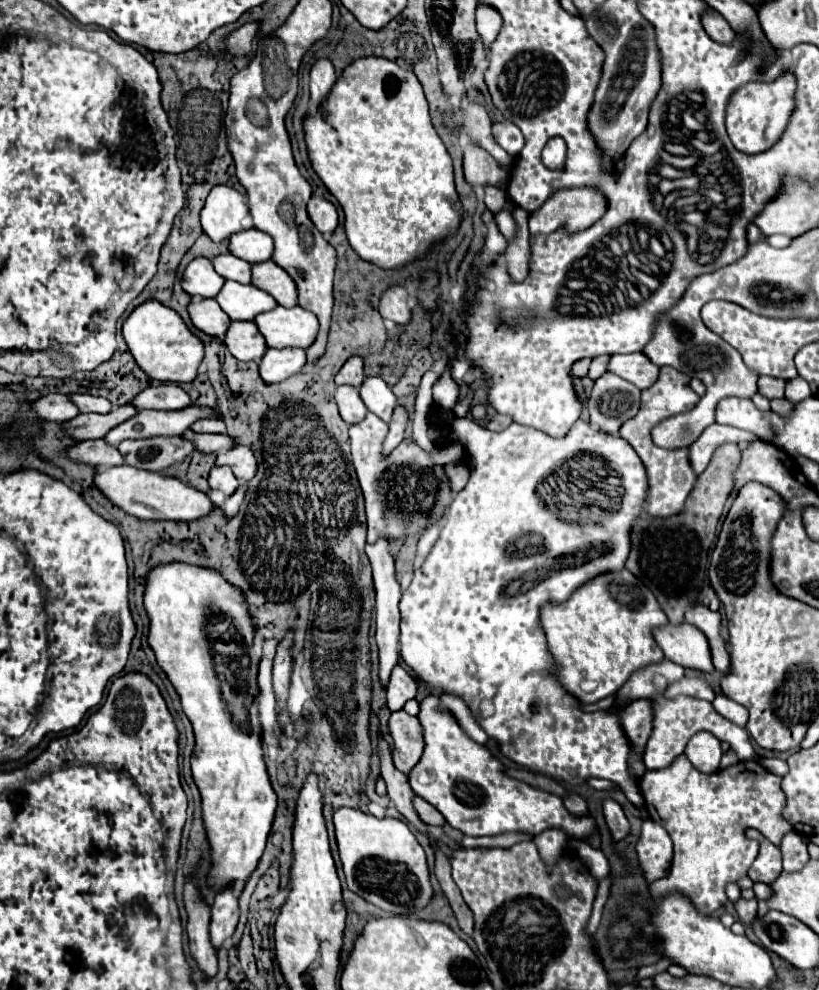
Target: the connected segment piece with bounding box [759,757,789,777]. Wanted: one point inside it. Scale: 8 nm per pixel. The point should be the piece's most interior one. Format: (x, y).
(775, 765)

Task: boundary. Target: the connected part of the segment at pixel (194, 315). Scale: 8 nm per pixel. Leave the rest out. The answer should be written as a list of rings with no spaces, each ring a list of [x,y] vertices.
[[[199,299],[199,301],[191,301],[189,307],[189,317],[193,321],[193,325],[217,339],[223,339],[227,327],[231,325],[231,319],[223,313],[223,309],[217,305],[215,299]]]

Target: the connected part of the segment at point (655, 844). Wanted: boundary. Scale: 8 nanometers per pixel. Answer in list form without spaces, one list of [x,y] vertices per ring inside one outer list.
[[[651,819],[643,821],[641,837],[635,849],[647,883],[667,877],[673,861],[673,843],[669,833],[659,823]]]

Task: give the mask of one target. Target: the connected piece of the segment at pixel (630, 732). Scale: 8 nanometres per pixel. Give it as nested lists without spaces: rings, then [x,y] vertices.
[[[637,699],[621,713],[621,723],[625,729],[625,735],[635,743],[639,751],[643,751],[643,745],[649,739],[651,723],[653,723],[653,709],[647,699]]]

